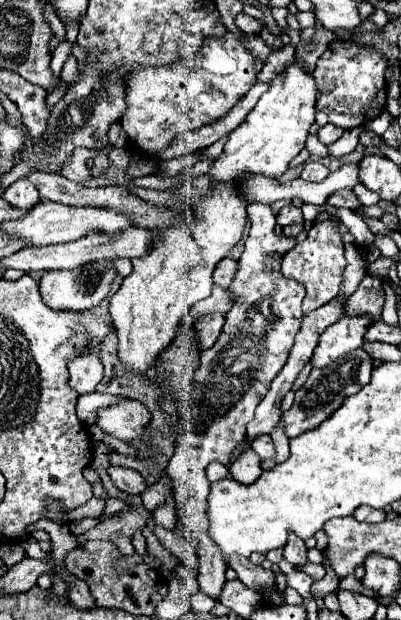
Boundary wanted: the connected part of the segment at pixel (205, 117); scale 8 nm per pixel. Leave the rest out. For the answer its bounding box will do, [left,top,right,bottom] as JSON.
[120,33,262,155]

